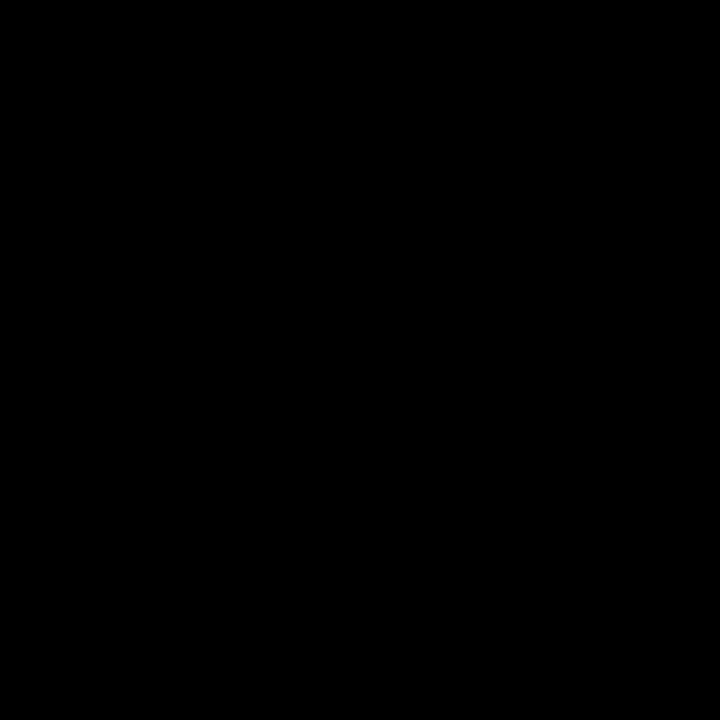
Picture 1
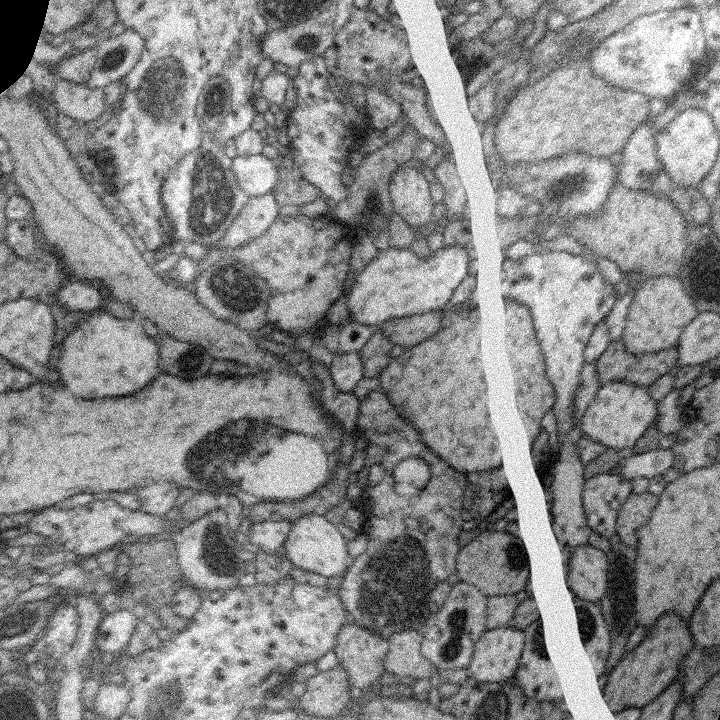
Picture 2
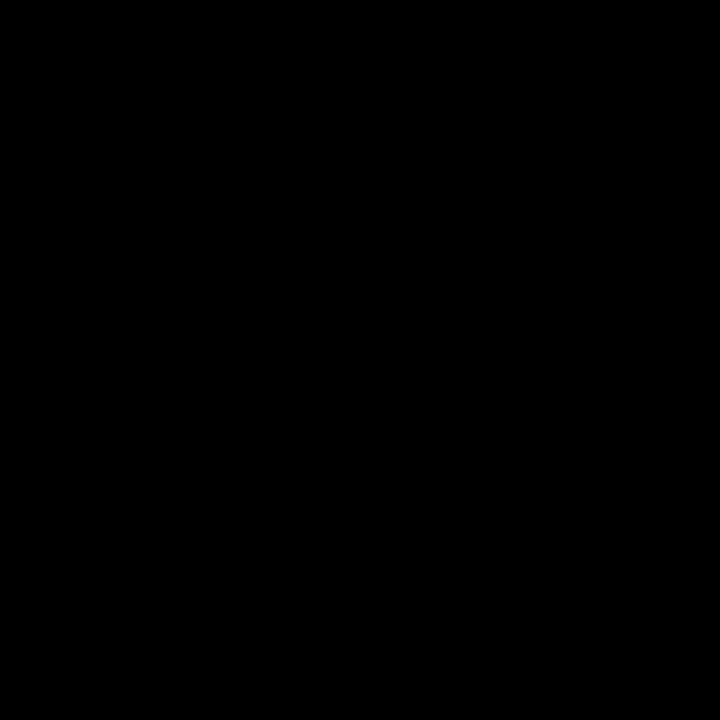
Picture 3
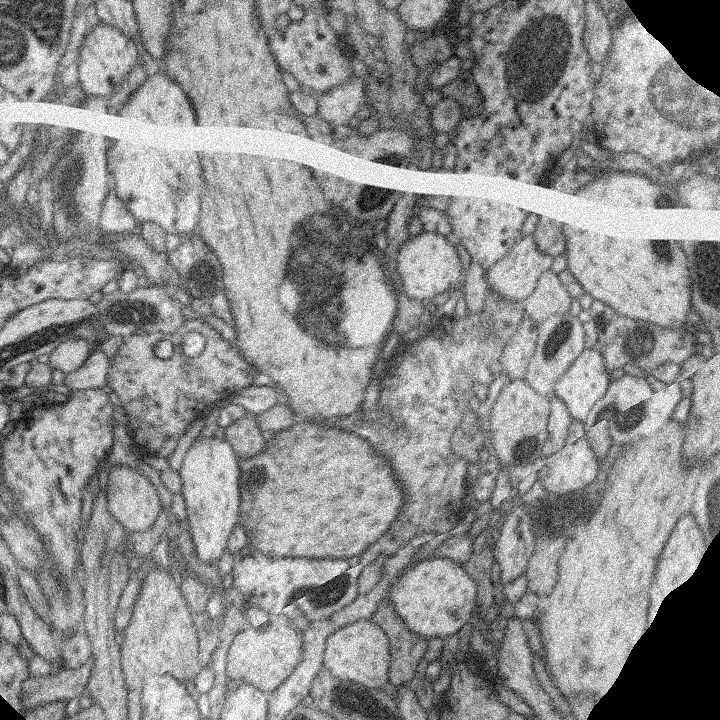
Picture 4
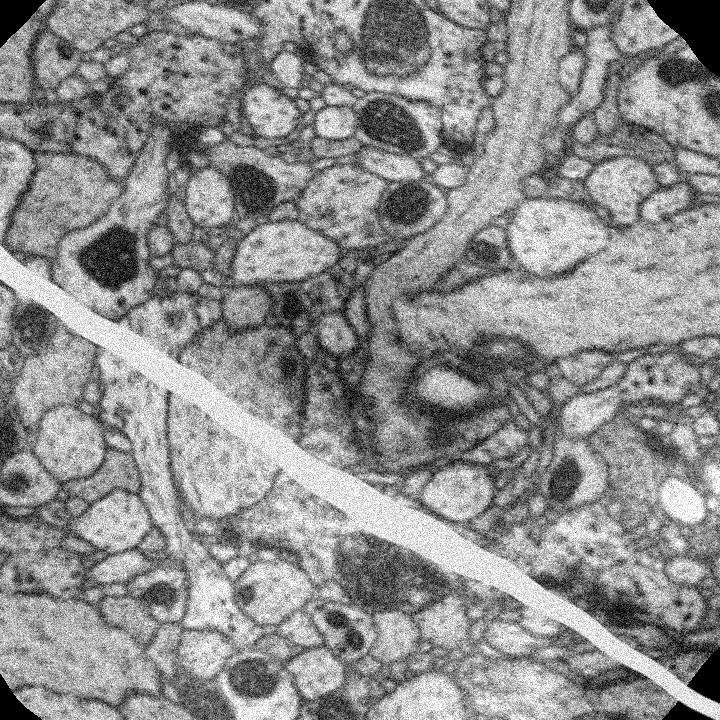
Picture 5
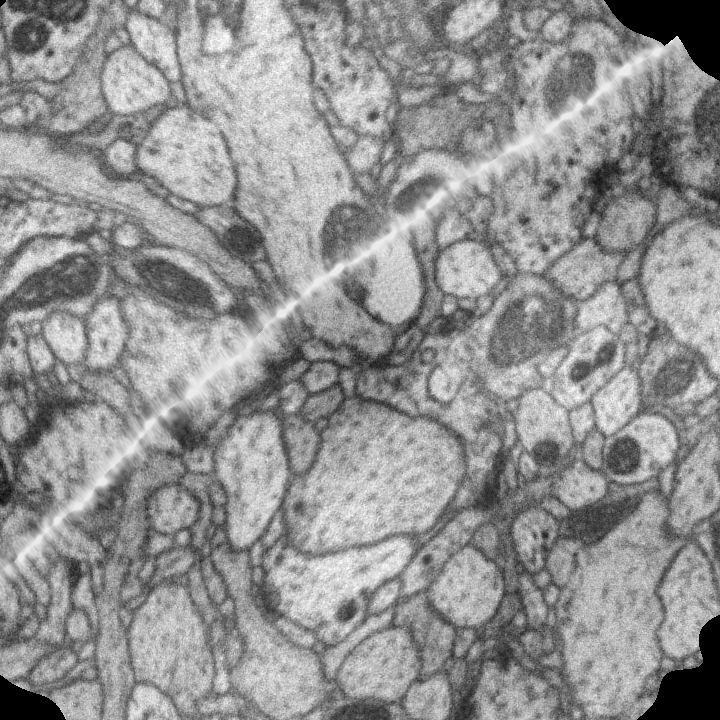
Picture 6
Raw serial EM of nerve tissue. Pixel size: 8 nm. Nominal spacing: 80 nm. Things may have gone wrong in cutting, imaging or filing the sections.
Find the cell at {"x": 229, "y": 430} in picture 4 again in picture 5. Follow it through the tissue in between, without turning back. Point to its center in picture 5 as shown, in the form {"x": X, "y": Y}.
{"x": 239, "y": 308}

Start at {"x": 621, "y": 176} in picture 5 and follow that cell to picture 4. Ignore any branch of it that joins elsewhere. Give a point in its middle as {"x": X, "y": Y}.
{"x": 108, "y": 56}

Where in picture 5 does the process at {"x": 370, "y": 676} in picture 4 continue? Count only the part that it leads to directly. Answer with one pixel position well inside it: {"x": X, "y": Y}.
{"x": 69, "y": 444}

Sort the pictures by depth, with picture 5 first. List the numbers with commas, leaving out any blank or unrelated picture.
5, 2, 6, 4

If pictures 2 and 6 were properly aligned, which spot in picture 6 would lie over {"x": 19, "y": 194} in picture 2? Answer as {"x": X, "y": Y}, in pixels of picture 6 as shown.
{"x": 4, "y": 122}

